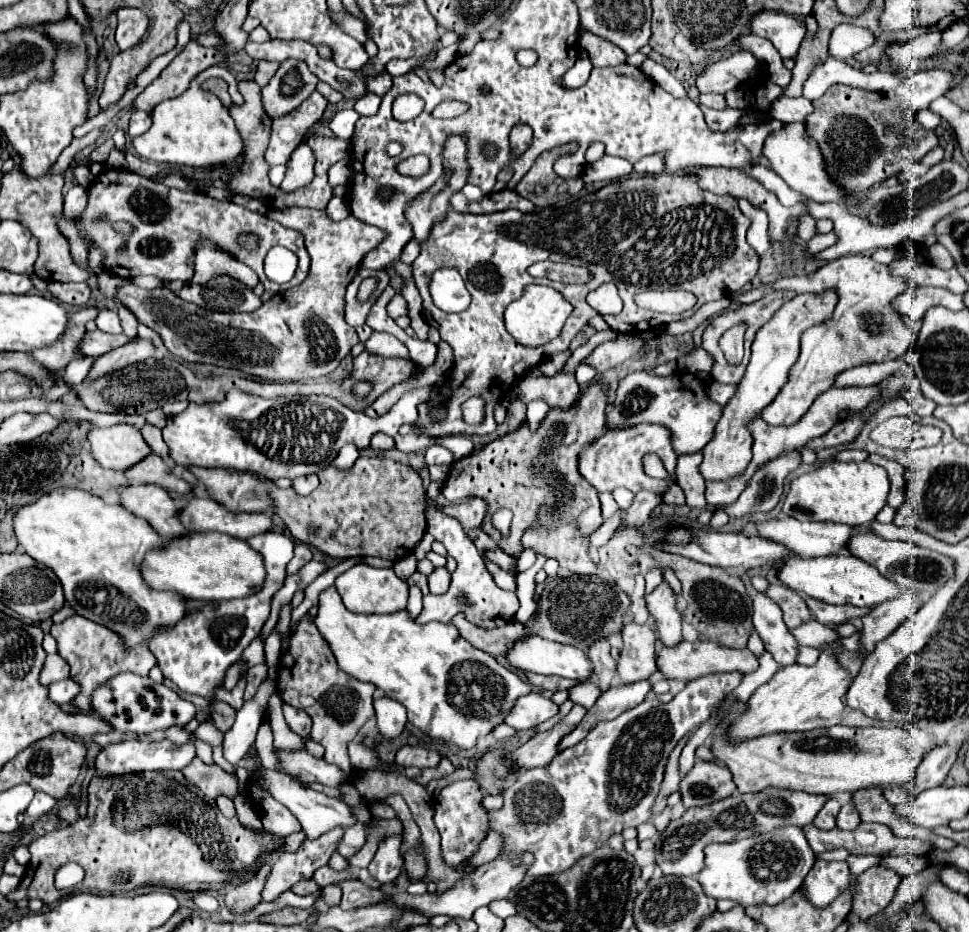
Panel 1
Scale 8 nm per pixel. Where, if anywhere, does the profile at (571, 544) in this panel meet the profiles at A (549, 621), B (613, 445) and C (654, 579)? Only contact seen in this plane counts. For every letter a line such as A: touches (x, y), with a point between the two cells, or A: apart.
A: touches (578, 573)
B: apart
C: apart

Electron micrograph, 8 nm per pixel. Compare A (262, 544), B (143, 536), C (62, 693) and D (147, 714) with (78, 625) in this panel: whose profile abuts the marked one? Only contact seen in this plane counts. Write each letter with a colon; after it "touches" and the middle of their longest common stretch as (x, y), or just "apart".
A: touches (151, 652)
B: touches (110, 630)
C: touches (78, 688)
D: touches (109, 680)

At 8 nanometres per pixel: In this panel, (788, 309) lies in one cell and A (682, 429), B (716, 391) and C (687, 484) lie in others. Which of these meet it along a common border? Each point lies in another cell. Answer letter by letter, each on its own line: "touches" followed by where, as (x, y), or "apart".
A: touches (715, 430)
B: touches (732, 396)
C: touches (700, 466)

